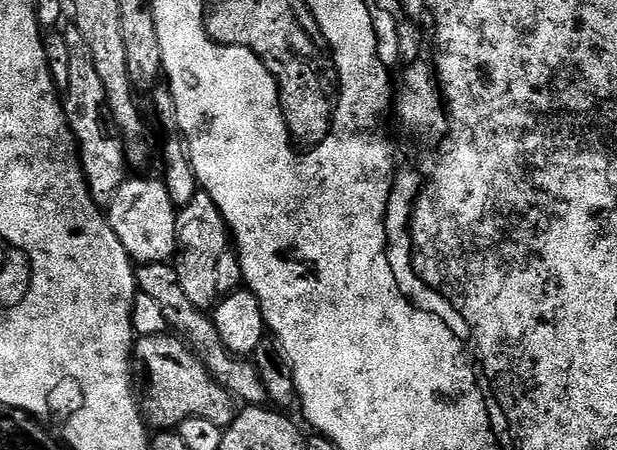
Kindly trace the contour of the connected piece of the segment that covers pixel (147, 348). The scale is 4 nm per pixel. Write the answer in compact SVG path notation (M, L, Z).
M173 333L144 336L135 341L132 381L145 421L151 427L158 426L154 428L159 431L173 431L189 418L212 420L212 424L223 428L234 423L236 399L206 371L202 361L190 351L190 347Z

